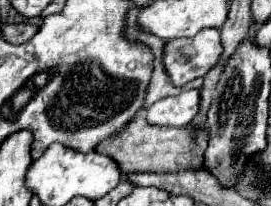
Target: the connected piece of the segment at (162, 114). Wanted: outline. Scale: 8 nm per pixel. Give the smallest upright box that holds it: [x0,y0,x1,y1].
[147,91,199,127]

